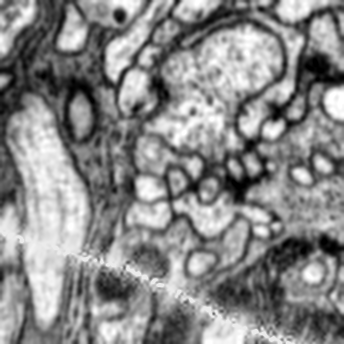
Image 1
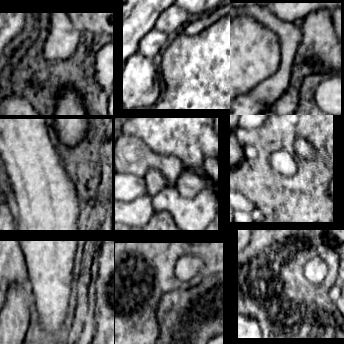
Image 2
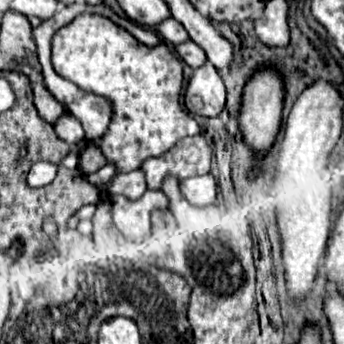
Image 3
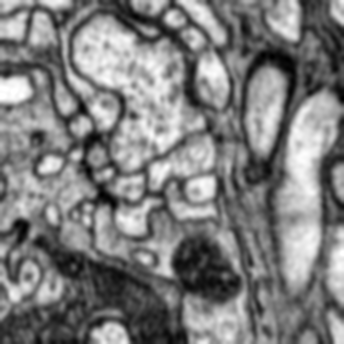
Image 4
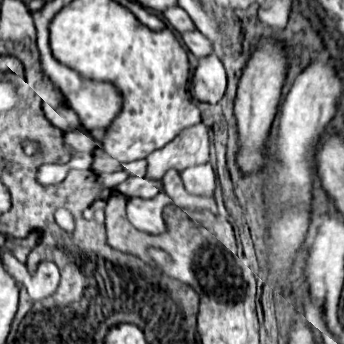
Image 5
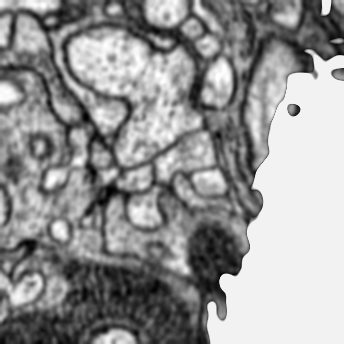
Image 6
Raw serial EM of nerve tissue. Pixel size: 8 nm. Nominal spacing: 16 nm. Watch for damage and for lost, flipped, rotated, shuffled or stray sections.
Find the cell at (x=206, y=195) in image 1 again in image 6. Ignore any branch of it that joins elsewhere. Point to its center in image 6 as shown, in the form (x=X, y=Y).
(x=141, y=178)

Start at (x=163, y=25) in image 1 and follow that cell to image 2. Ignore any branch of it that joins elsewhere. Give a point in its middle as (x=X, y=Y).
(x=170, y=19)

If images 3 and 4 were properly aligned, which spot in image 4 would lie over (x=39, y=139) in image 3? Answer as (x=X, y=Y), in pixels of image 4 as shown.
(x=53, y=132)

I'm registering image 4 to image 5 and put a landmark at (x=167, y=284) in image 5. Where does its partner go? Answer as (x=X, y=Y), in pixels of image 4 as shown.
(x=151, y=281)

